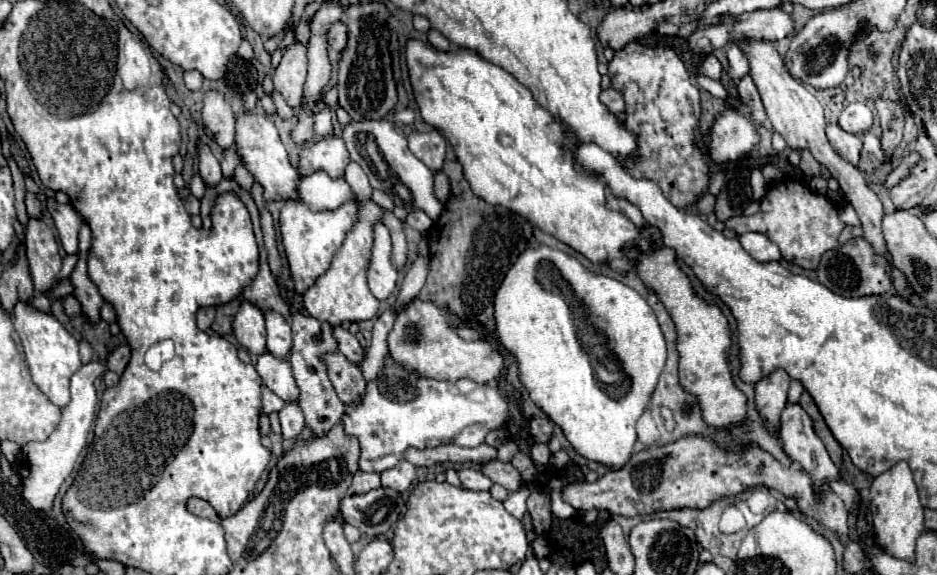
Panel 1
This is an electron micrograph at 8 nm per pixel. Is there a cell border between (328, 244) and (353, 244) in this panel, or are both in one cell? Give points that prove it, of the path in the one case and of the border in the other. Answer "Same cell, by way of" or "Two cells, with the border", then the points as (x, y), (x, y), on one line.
Two cells, with the border (302, 296), (316, 282), (316, 279), (330, 268), (330, 263), (336, 251), (342, 246), (346, 238), (347, 230), (358, 218), (357, 200)

